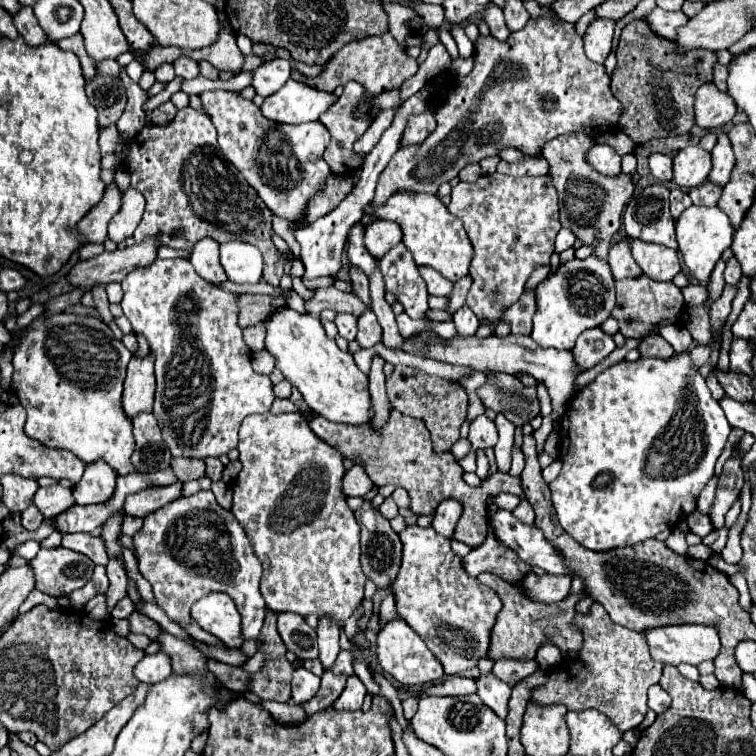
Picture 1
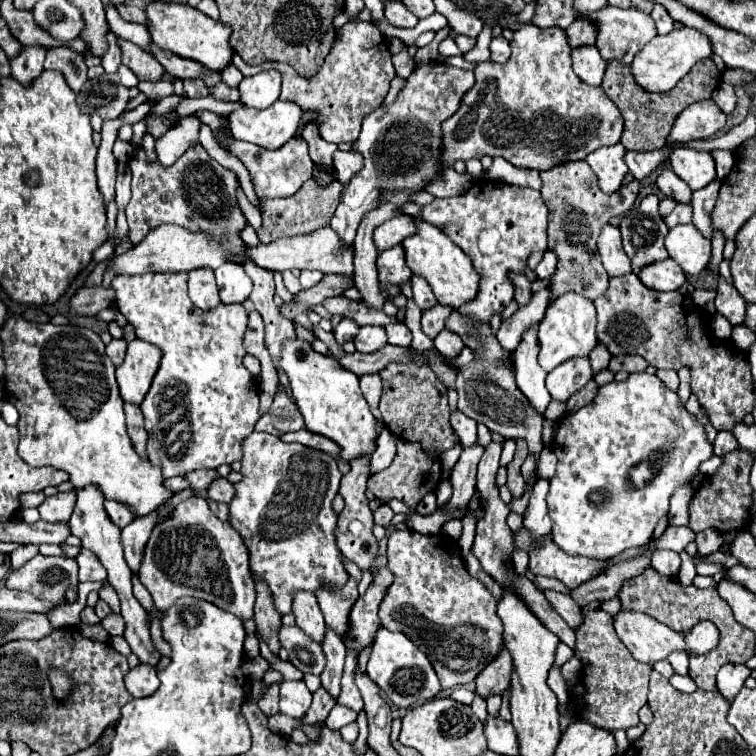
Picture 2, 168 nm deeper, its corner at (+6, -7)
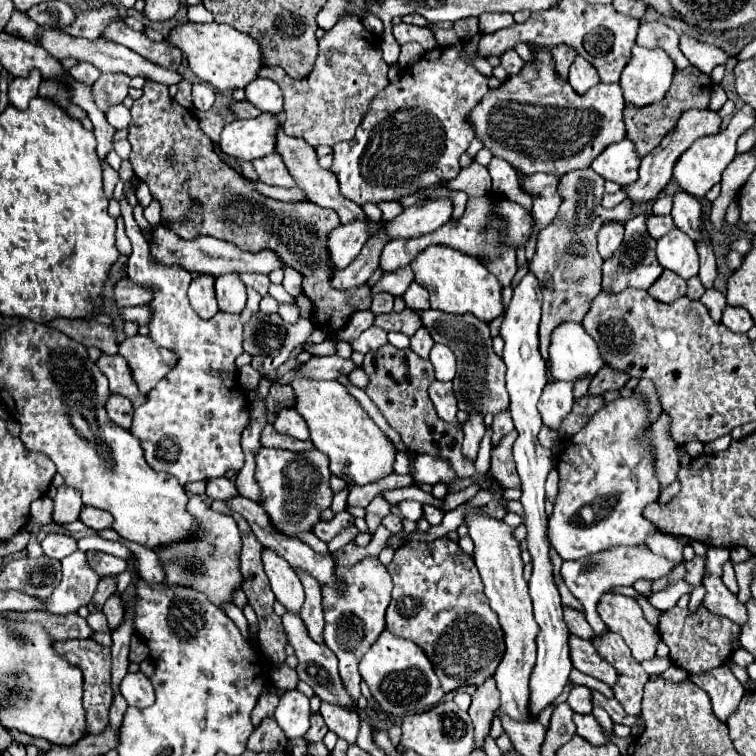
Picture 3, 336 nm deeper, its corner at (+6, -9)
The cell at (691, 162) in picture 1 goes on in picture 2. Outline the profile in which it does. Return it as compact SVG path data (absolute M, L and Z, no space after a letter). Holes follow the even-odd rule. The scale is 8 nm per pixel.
M678 147L670 155L672 171L690 185L692 191L702 189L704 185L716 179L714 159L708 151L696 151L690 147Z

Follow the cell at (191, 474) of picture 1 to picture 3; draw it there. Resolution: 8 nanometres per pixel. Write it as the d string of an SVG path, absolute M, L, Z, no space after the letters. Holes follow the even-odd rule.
M216 477L216 479L208 479L206 481L206 495L210 499L220 499L220 501L226 501L230 499L232 495L238 495L234 483L226 477Z

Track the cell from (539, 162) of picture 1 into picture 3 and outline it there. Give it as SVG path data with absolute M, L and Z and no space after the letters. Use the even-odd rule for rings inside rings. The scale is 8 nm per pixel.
M548 173L526 175L522 179L522 189L528 195L532 195L532 199L534 199L536 233L538 233L542 227L546 227L554 219L554 215L556 215L556 211L558 211L558 207L562 203L562 199L560 199L560 195L556 191L558 189L558 177L548 175Z

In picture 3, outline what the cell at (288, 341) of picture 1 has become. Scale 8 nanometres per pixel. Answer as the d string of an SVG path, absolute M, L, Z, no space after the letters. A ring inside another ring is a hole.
M296 375L290 385L296 395L296 411L308 423L310 439L316 449L328 455L330 471L334 475L348 483L366 485L392 473L396 449L370 419L370 415L360 407L360 403L348 393L346 385L342 385L338 379L312 381L302 375Z

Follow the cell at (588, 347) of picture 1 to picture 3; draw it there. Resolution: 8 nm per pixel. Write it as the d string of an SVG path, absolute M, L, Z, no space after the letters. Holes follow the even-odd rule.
M552 381L546 383L544 393L540 397L540 413L544 425L558 429L564 415L574 405L574 383L570 381Z

